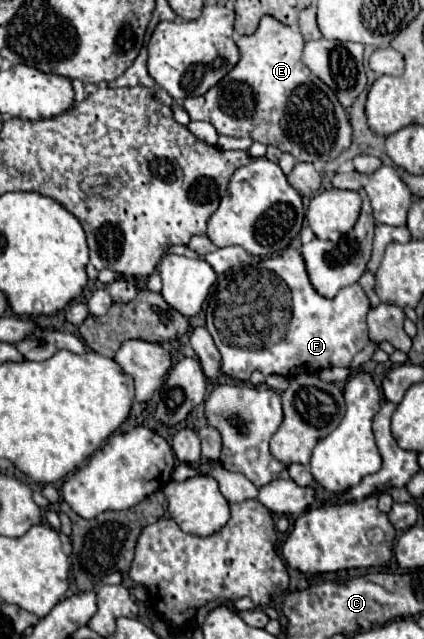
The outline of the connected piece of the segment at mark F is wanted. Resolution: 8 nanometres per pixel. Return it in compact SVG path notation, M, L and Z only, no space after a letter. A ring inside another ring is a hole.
M288 248L284 254L276 258L264 258L246 270L228 272L216 284L216 296L206 312L206 328L214 338L216 348L220 350L220 370L236 380L248 380L252 372L260 370L264 376L282 374L292 378L296 374L314 374L322 368L350 368L352 358L366 348L368 340L368 326L366 314L370 310L368 296L360 288L360 284L352 284L342 288L334 300L326 300L318 296L314 288L310 288L310 280L306 276L306 266L302 264L302 256L298 250ZM220 312L220 320L214 316Z

